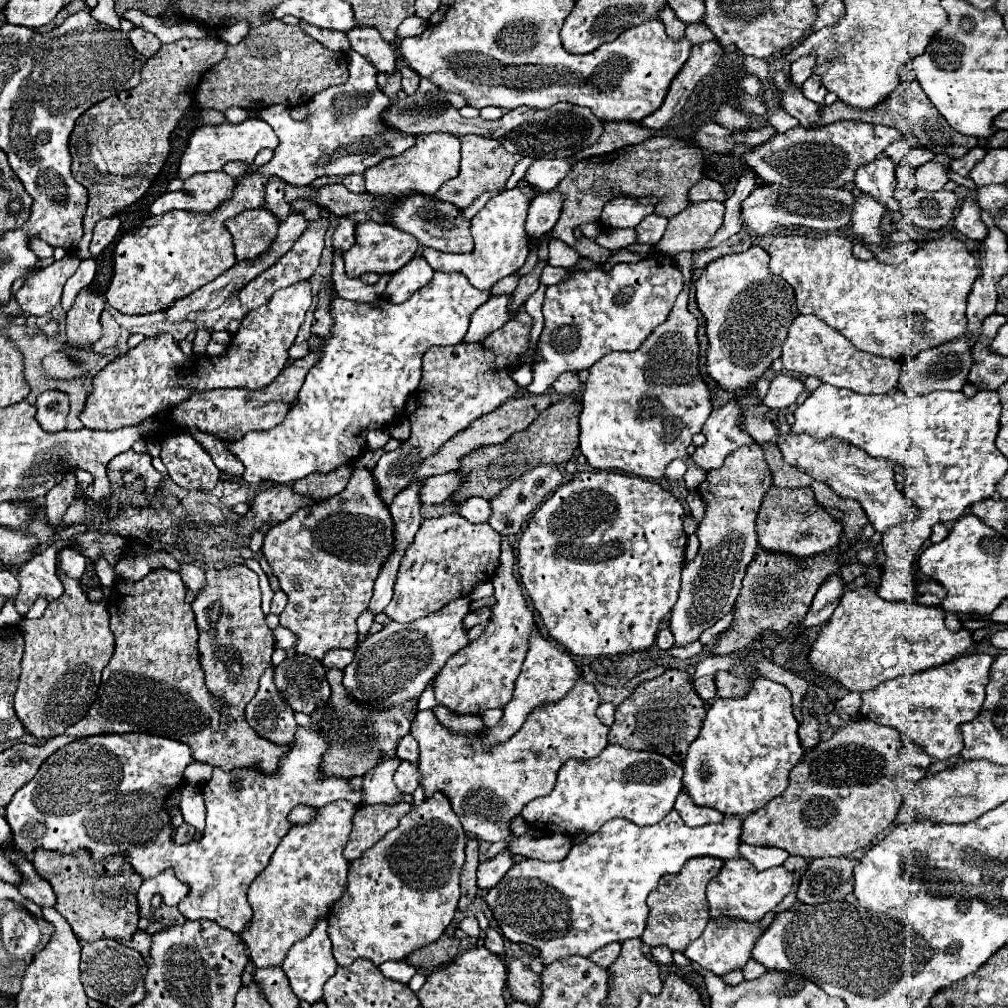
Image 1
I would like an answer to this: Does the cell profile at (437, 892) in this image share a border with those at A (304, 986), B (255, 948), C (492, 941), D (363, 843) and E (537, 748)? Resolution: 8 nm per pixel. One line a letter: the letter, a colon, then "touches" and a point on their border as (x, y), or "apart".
A: touches (331, 942)
B: touches (344, 889)
C: apart
D: touches (383, 836)
E: touches (452, 809)

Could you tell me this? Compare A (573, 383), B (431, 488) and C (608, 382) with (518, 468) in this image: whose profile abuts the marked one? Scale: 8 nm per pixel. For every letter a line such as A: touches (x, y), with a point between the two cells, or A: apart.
A: touches (566, 395)
B: touches (458, 485)
C: touches (578, 422)

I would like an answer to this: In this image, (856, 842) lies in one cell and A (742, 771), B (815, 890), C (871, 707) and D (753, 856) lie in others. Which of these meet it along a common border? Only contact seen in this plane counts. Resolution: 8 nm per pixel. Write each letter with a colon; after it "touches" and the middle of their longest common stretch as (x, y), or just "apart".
A: touches (777, 794)
B: touches (827, 856)
C: touches (900, 734)
D: touches (767, 845)

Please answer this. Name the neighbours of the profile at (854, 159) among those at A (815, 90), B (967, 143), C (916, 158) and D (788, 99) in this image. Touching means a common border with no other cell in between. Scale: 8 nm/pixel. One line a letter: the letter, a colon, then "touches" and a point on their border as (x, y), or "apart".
A: apart
B: touches (866, 122)
C: apart
D: touches (808, 128)

